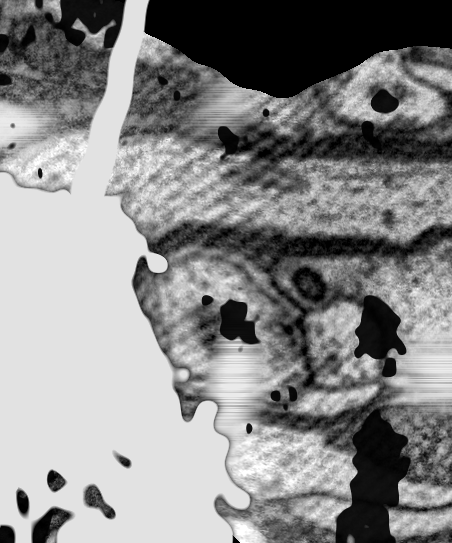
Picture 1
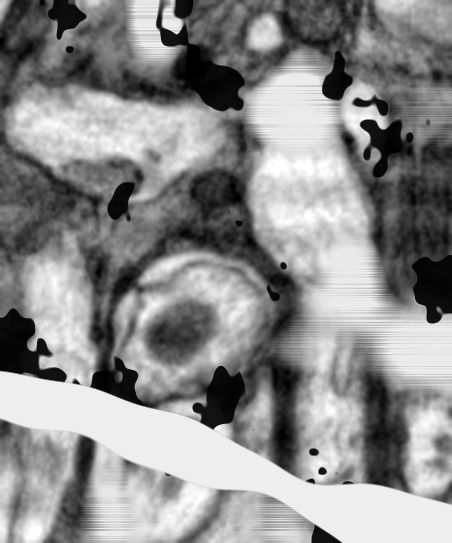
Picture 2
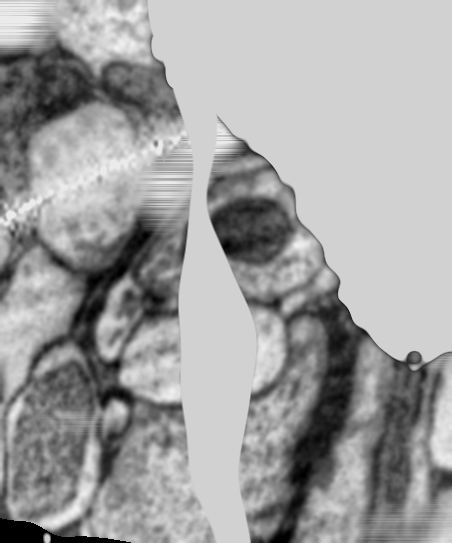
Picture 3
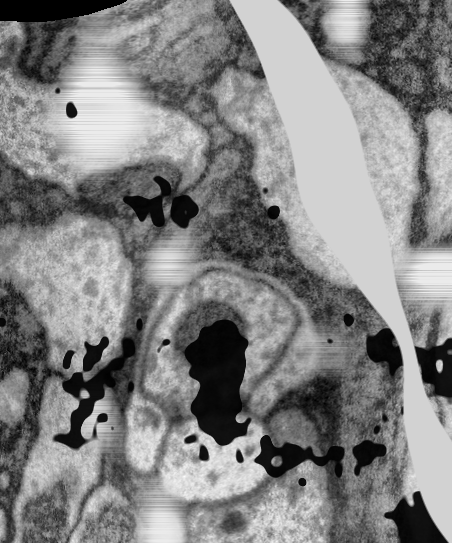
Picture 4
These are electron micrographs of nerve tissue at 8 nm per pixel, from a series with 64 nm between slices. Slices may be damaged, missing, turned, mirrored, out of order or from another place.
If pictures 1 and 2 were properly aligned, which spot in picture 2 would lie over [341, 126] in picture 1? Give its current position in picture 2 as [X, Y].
[402, 411]

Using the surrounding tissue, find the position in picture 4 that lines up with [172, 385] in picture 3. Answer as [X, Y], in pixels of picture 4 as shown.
[226, 479]

